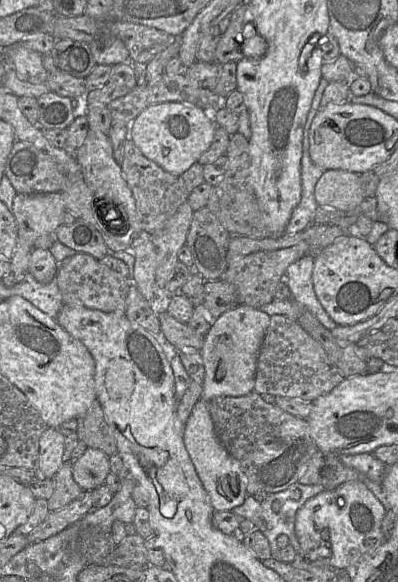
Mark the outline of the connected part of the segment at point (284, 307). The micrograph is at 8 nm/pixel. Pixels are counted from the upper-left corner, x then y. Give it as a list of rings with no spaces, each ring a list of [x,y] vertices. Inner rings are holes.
[[[305,255],[290,264],[282,277],[291,292],[289,299],[274,299],[260,310],[272,316],[280,314],[297,321],[304,310],[310,311],[329,330],[337,326],[319,302],[313,287],[312,272],[315,257]]]

